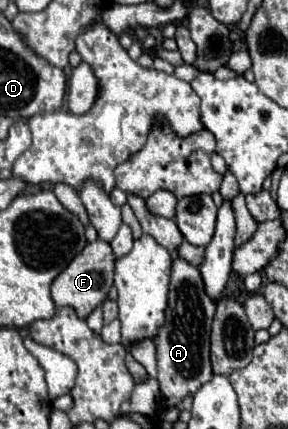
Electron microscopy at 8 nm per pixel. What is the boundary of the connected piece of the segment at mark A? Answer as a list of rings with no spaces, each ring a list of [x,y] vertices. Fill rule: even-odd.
[[[177,257],[171,269],[165,323],[153,337],[153,343],[157,347],[157,379],[165,405],[179,403],[187,393],[195,393],[203,383],[213,377],[209,363],[209,331],[213,315],[215,301],[205,295],[205,283],[201,279],[199,269]]]

